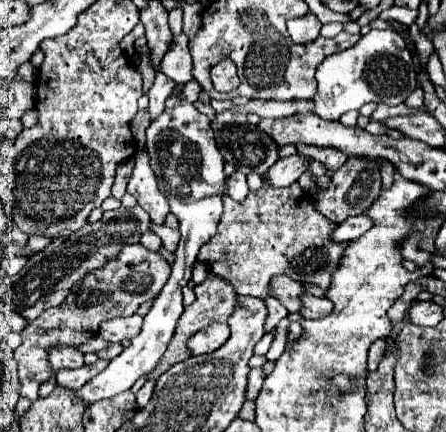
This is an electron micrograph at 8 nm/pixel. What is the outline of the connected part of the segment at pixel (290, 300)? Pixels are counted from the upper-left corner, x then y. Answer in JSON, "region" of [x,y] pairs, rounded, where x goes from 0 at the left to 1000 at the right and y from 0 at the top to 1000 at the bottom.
{"region":[[[623,637],[605,650],[605,683],[614,692],[623,692],[650,725],[668,725],[673,720],[673,683],[682,678],[682,664],[659,650],[646,646],[646,637]]]}

